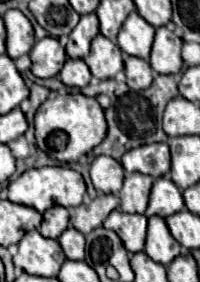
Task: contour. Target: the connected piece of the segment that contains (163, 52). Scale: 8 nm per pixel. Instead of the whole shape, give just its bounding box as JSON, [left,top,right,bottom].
[150,27,182,75]

